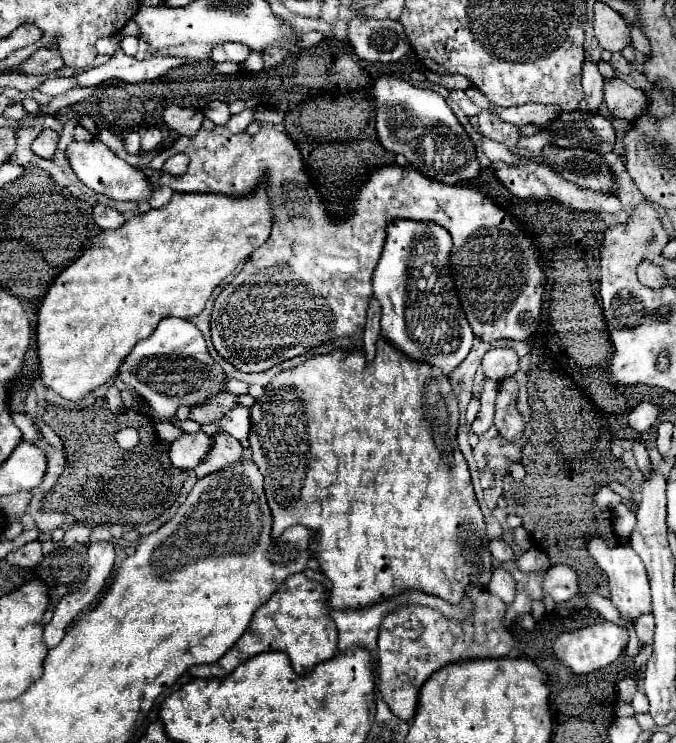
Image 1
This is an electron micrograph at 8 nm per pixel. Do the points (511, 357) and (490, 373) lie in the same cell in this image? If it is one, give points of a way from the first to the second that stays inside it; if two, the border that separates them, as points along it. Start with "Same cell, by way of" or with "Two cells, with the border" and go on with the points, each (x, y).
Same cell, by way of (496, 358)

